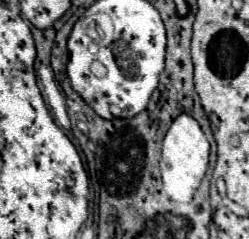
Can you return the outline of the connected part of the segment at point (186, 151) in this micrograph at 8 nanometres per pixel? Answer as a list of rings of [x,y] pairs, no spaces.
[[[180,113],[172,121],[172,125],[164,137],[164,143],[162,143],[160,173],[162,173],[162,183],[164,183],[166,193],[190,199],[206,175],[208,155],[210,155],[210,143],[206,139],[206,135],[202,133],[198,121],[188,113]]]

